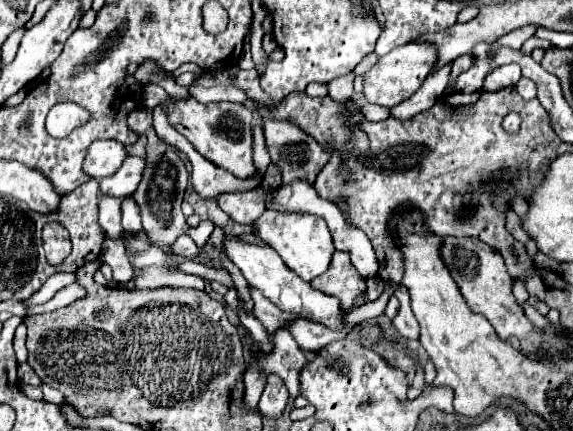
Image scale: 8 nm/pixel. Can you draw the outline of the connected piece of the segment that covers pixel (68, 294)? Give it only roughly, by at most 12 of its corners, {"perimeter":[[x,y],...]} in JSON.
{"perimeter":[[77,283],[59,290],[47,303],[27,307],[25,318],[53,312],[85,297]]}

